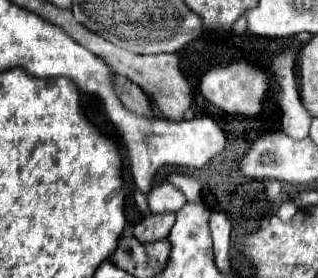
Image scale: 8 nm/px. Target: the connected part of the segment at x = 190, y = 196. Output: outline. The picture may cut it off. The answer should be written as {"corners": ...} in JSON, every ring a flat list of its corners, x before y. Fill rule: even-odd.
{"corners":[[172,172,172,174,166,176,166,182,170,182,172,186,176,186,178,190,182,190,188,202,198,202,200,200,200,182,194,180,192,176]]}

